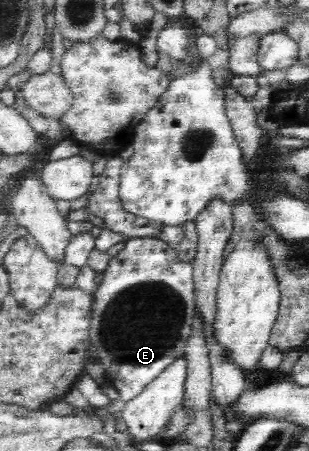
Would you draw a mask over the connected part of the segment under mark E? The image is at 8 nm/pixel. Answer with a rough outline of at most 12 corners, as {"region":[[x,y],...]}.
{"region":[[127,240],[88,339],[121,414],[193,332],[191,263]]}

